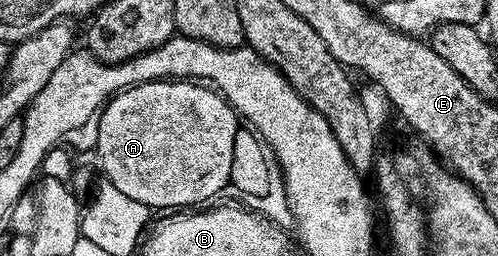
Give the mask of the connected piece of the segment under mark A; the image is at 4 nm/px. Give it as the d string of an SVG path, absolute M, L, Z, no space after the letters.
M167 79L164 81L149 81L148 83L130 86L123 89L117 95L111 97L110 101L114 105L114 137L108 137L108 147L102 149L102 160L106 168L102 171L104 177L111 181L114 187L138 203L142 203L151 210L170 211L173 209L188 209L211 201L228 183L231 182L232 161L234 159L234 139L240 128L240 118L230 104L227 103L217 90L202 83L197 83L188 79Z

